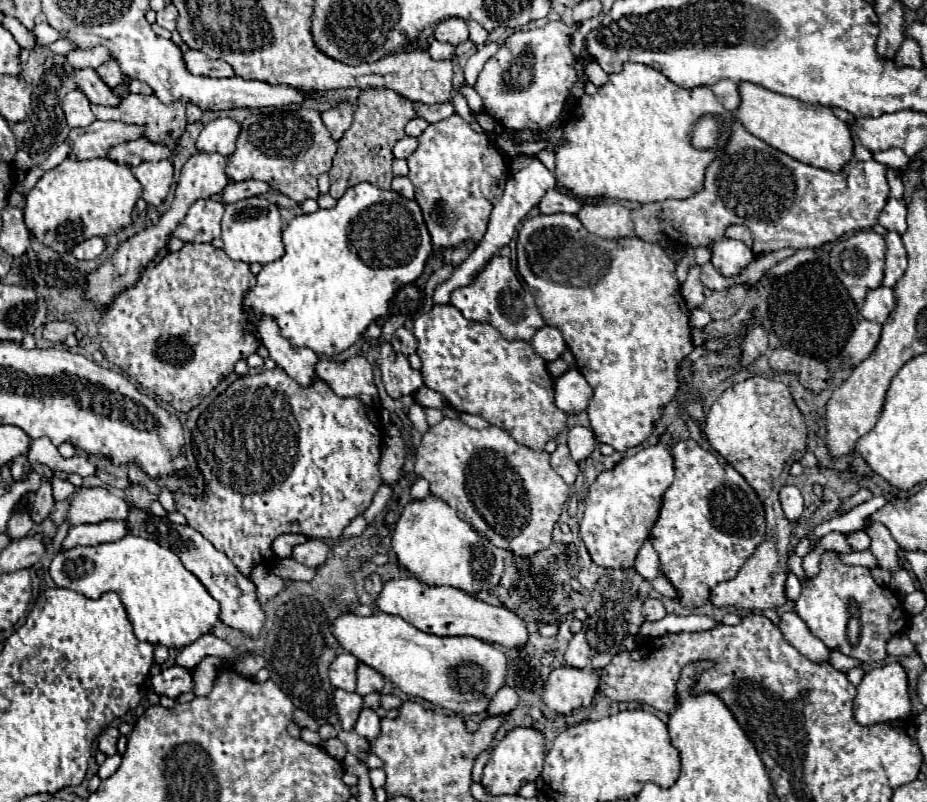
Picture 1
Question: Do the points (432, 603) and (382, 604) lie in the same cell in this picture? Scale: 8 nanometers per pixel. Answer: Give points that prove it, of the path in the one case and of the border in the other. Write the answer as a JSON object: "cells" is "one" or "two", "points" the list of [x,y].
{"cells":"one","points":[[403,596]]}

